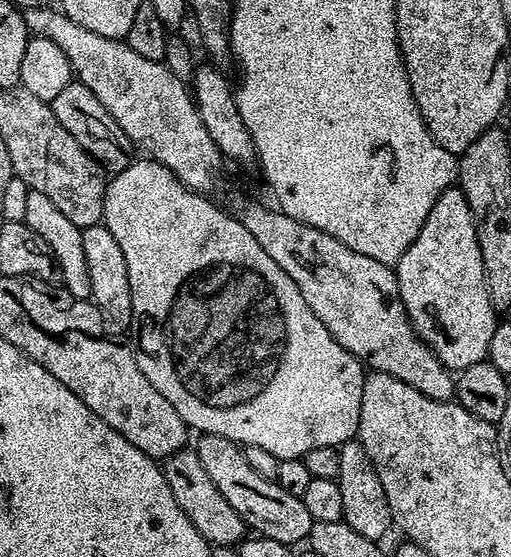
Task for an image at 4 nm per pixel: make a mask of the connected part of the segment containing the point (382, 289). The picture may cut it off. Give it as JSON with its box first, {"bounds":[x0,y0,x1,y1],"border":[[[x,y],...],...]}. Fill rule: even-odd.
{"bounds":[233,196,454,401],"border":[[[237,196],[233,200],[233,208],[238,222],[247,226],[247,230],[251,230],[255,242],[259,242],[263,250],[267,250],[267,255],[274,262],[283,266],[287,278],[291,278],[291,282],[299,286],[299,294],[303,294],[303,299],[306,300],[307,306],[311,306],[315,318],[319,318],[319,322],[323,322],[323,326],[331,330],[331,338],[335,338],[335,342],[339,342],[343,350],[357,357],[366,369],[391,374],[392,377],[414,386],[420,393],[427,394],[429,398],[450,401],[454,397],[454,375],[450,369],[441,365],[439,358],[413,331],[399,294],[396,271],[390,265],[375,262],[375,258],[367,258],[367,254],[359,254],[359,250],[343,246],[343,242],[331,238],[331,234],[299,222],[283,211],[274,210],[272,207],[269,209],[257,200],[244,200],[243,197]]]}

